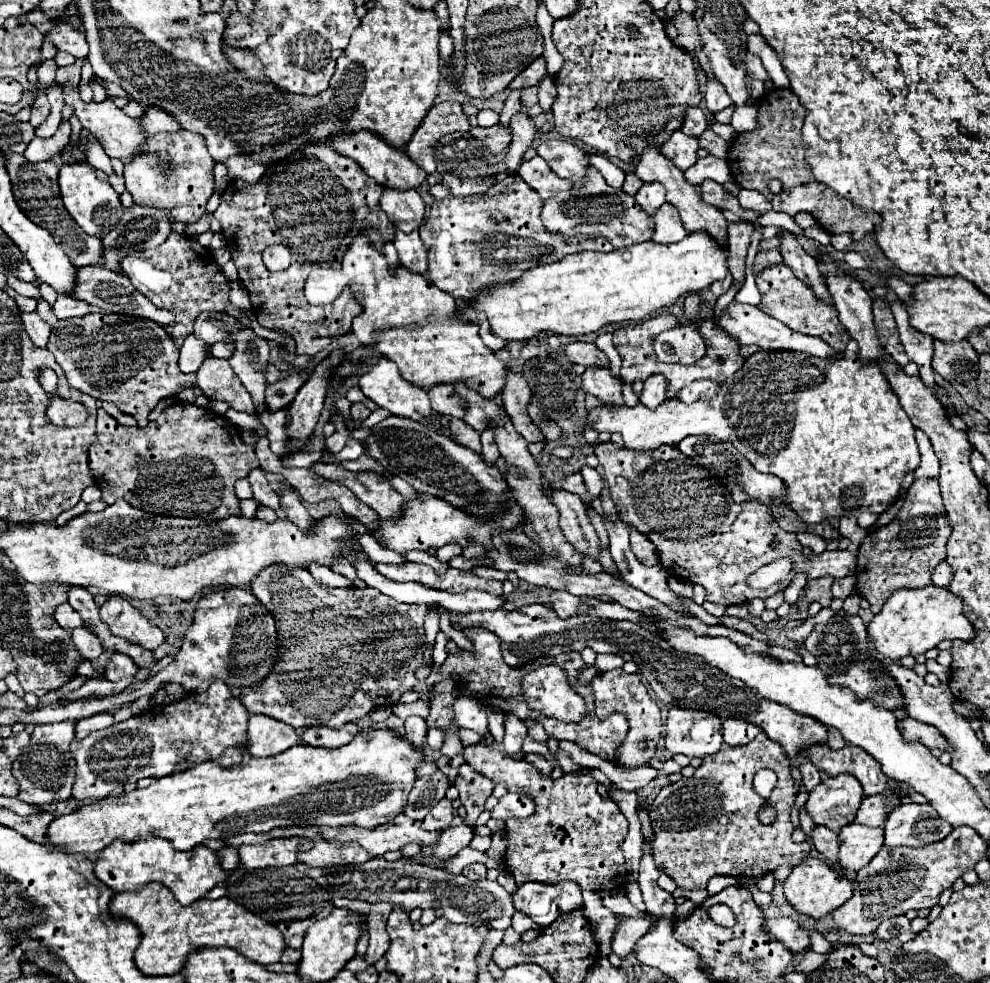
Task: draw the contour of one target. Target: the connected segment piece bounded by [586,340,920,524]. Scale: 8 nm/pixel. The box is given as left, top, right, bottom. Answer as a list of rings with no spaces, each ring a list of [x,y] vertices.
[[[854,340],[848,342],[844,354],[838,358],[806,356],[800,364],[790,362],[782,366],[782,354],[796,352],[758,350],[748,356],[742,368],[722,382],[722,388],[712,402],[684,404],[678,398],[668,398],[654,410],[644,404],[636,404],[634,408],[602,404],[586,412],[586,422],[596,432],[618,432],[628,450],[654,450],[662,444],[674,446],[686,436],[728,440],[752,462],[758,472],[774,474],[786,484],[786,502],[804,522],[810,524],[822,522],[830,516],[858,518],[862,510],[882,514],[898,498],[904,476],[912,474],[920,464],[920,452],[914,438],[916,428],[902,410],[898,396],[876,364],[866,364],[858,358]]]

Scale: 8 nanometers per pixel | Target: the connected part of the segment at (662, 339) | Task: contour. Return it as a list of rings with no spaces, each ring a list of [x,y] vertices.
[[[690,294],[684,300],[684,316],[688,318],[686,324],[678,324],[666,332],[660,332],[654,338],[654,354],[662,362],[680,362],[680,364],[694,364],[706,352],[706,342],[698,332],[700,324],[700,304],[702,298],[698,294]]]

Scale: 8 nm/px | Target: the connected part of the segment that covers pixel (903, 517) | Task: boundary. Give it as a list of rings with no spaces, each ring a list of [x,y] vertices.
[[[918,478],[914,480],[914,484],[908,488],[906,494],[906,502],[900,508],[898,516],[886,524],[880,526],[872,532],[868,532],[868,536],[864,538],[864,542],[860,544],[858,550],[858,564],[856,564],[856,590],[862,598],[866,598],[870,602],[870,610],[876,614],[882,604],[892,596],[892,592],[900,590],[900,588],[924,588],[930,584],[930,574],[934,570],[934,566],[946,558],[946,540],[950,534],[950,526],[948,526],[948,518],[944,512],[944,504],[942,504],[942,496],[940,496],[940,488],[938,488],[938,480],[932,478]]]

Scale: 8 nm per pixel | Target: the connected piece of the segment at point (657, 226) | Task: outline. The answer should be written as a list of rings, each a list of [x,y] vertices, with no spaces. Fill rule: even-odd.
[[[664,202],[658,208],[658,212],[654,212],[650,218],[654,220],[654,236],[652,236],[654,242],[670,244],[670,242],[682,240],[688,234],[680,216],[678,216],[678,210],[672,204]]]

